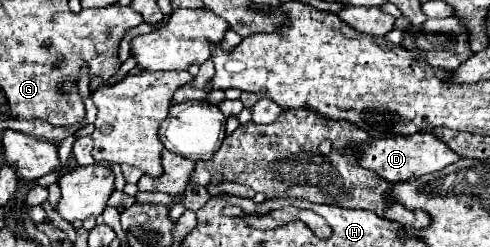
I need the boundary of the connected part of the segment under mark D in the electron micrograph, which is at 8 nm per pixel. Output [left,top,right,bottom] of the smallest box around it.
[359,134,461,182]

